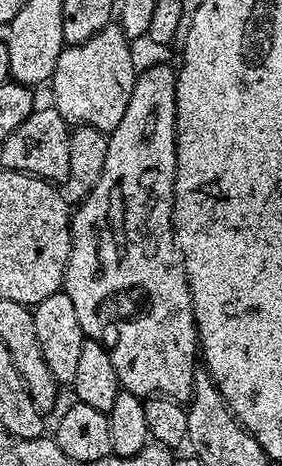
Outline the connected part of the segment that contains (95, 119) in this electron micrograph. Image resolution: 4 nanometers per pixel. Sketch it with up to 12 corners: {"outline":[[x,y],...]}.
{"outline":[[120,25],[66,46],[52,109],[112,132],[135,88]]}

